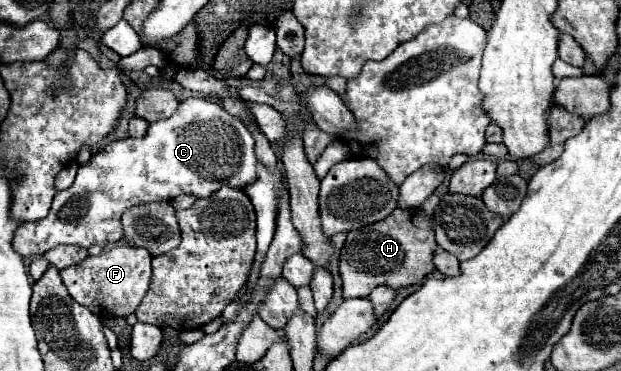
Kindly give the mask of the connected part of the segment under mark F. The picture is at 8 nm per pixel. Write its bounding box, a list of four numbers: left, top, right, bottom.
[61,244,151,318]

